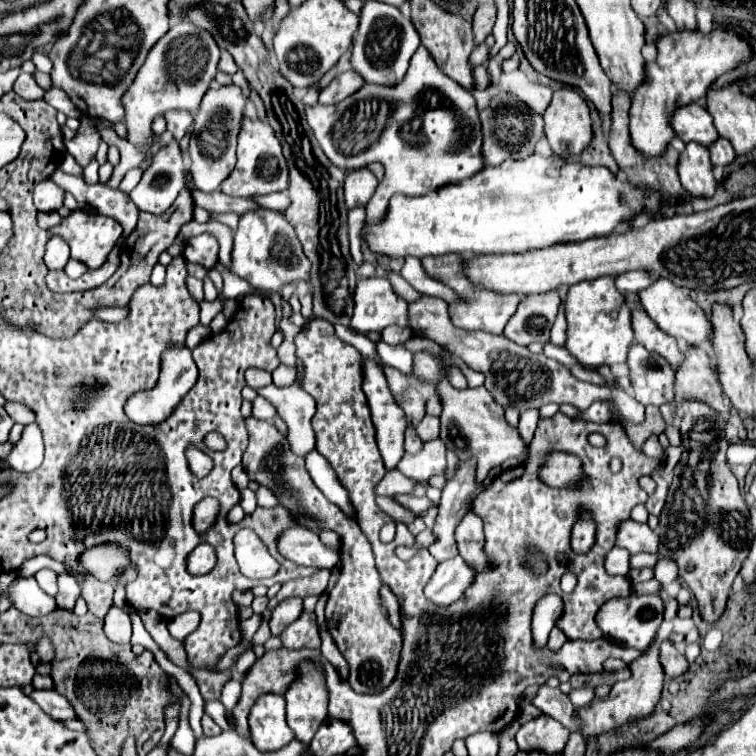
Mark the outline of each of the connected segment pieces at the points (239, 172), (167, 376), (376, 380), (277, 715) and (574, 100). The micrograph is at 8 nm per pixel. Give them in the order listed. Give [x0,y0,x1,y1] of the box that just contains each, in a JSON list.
[[220,118,288,198],[124,346,198,424],[364,360,408,470],[248,694,294,752],[544,86,592,158]]

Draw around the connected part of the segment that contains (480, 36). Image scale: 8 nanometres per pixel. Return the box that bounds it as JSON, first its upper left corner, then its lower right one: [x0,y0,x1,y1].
[472,2,496,46]

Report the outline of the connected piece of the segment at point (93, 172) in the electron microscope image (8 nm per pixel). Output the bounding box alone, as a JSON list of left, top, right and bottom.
[83,158,99,185]

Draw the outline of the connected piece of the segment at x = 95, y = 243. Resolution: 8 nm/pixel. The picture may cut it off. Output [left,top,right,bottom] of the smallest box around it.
[50,210,122,270]

